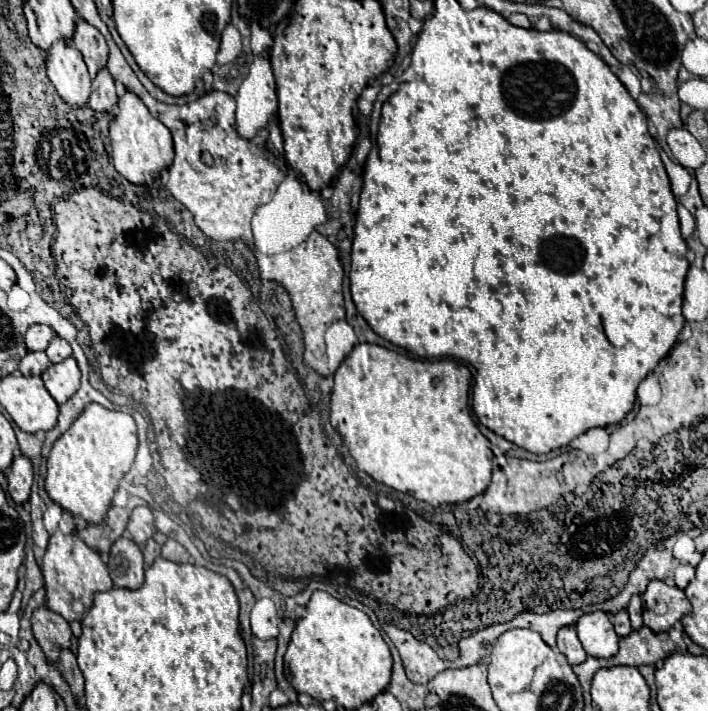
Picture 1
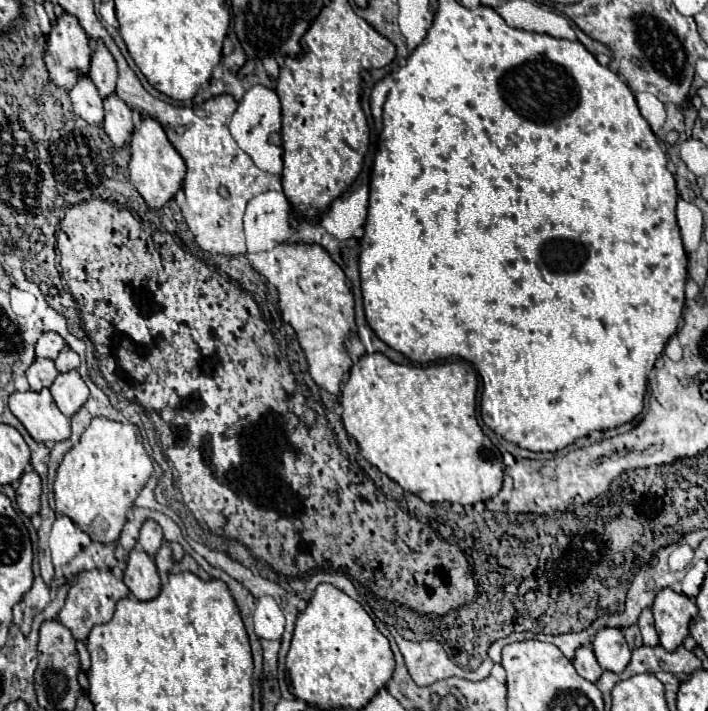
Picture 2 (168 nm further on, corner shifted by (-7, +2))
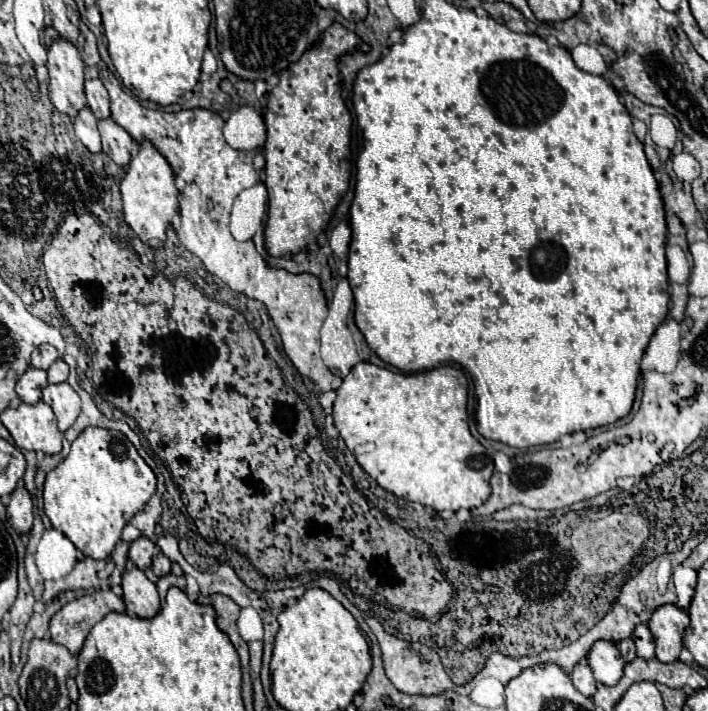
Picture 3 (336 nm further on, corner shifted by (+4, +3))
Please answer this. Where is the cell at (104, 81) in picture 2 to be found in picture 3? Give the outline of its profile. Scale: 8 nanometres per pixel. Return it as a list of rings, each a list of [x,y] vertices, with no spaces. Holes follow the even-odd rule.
[[[90,78],[84,84],[86,90],[86,100],[88,106],[92,108],[96,118],[108,118],[110,116],[110,98],[108,98],[108,90],[104,88],[100,78]]]

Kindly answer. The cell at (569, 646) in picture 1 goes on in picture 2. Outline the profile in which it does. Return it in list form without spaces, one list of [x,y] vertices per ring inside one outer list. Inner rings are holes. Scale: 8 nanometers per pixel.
[[[579,647],[577,649],[577,657],[575,657],[573,665],[575,665],[577,673],[591,683],[597,683],[603,675],[603,669],[599,667],[599,663],[597,663],[597,659],[595,659],[595,655],[589,647]]]

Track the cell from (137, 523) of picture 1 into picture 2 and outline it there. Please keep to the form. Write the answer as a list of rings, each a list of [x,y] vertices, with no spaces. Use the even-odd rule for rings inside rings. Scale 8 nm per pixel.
[[[145,521],[141,527],[141,535],[139,535],[139,547],[147,553],[147,555],[155,555],[159,551],[159,547],[163,545],[163,531],[155,521]]]

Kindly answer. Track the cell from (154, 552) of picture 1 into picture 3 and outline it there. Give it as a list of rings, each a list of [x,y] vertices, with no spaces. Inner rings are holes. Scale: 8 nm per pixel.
[[[160,552],[160,554],[152,560],[152,566],[150,566],[150,568],[152,568],[152,572],[160,578],[160,576],[164,576],[164,574],[170,572],[170,560]]]

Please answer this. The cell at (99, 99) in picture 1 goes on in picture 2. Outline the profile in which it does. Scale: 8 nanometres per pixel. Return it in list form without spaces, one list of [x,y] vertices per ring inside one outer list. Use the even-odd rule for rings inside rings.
[[[117,95],[107,97],[103,103],[105,103],[103,129],[115,147],[123,147],[125,143],[129,143],[133,127],[135,127],[133,117],[131,117],[131,109]]]

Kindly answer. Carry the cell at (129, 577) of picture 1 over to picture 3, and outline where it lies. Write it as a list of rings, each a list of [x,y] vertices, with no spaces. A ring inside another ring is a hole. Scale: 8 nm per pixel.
[[[130,564],[122,576],[122,598],[126,602],[126,612],[136,614],[140,618],[150,618],[160,610],[160,598],[156,592],[156,584],[148,580],[148,576]]]

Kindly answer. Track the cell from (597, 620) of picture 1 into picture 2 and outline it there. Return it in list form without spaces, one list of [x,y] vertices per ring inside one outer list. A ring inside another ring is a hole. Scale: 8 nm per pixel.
[[[609,627],[601,629],[593,637],[593,653],[601,669],[611,673],[621,673],[631,661],[631,649],[627,641],[623,641],[621,629],[609,629]]]

